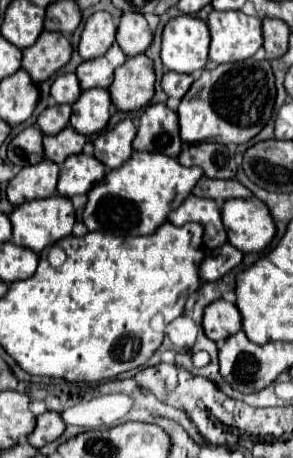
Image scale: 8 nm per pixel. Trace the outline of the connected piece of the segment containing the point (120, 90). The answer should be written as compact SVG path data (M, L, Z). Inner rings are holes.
M147 55L127 57L127 61L117 67L109 93L119 111L129 113L143 109L155 93L153 61Z

